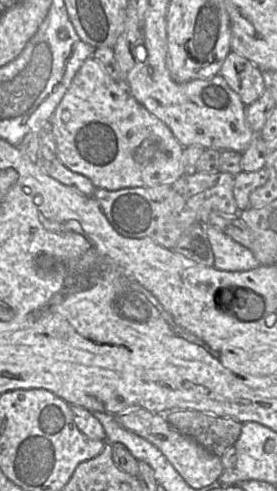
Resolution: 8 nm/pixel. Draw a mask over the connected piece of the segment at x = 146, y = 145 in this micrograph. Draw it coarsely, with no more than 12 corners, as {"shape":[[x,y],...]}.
{"shape":[[93,57],[49,123],[96,188],[187,173],[184,146]]}

